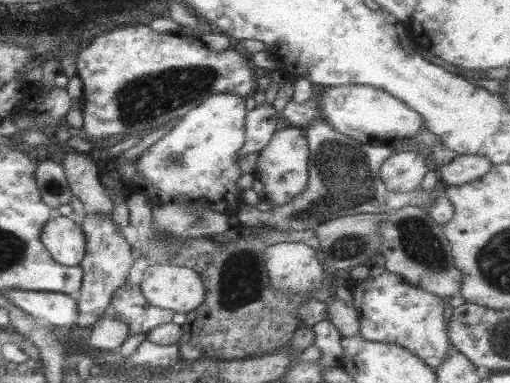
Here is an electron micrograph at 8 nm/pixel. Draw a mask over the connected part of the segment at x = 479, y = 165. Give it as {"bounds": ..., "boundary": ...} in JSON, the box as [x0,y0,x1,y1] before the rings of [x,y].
{"bounds":[439,155,492,186],"boundary":[[[457,155],[439,167],[439,179],[446,186],[461,186],[475,181],[492,166],[485,157],[478,155]]]}

